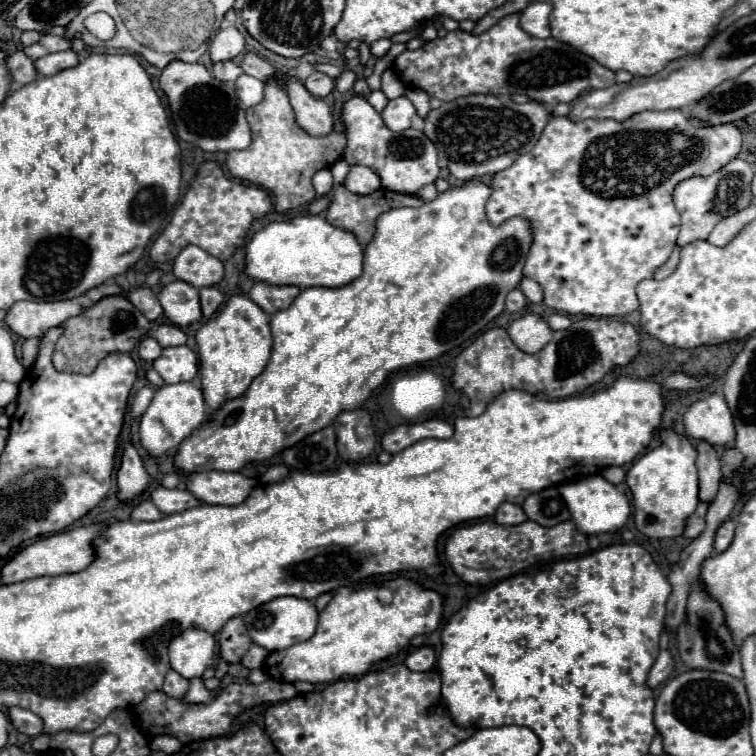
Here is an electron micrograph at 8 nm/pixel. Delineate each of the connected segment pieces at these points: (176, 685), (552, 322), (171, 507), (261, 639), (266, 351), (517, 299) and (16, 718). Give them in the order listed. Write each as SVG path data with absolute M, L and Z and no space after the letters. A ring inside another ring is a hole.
M169 670L167 676L165 676L165 684L163 684L163 692L171 698L183 698L185 692L189 688L189 680L179 676L179 672L175 670Z
M551 314L547 322L549 322L549 326L551 326L553 330L565 330L565 328L571 326L571 320L569 320L565 314Z
M157 486L151 492L151 500L155 502L155 506L163 514L175 514L175 512L183 512L183 510L189 510L189 508L203 504L189 490L179 490L179 488L169 490L169 488L163 488L163 486Z
M283 596L275 598L243 616L247 624L247 632L251 634L251 640L269 652L289 648L295 642L309 640L315 634L315 624L319 622L319 612L315 604L307 598L297 598L297 596Z
M235 294L211 320L199 328L195 340L199 348L201 385L208 389L214 402L213 410L217 410L225 400L241 396L249 388L251 380L267 366L273 344L269 314L265 314L251 298Z
M515 288L515 290L511 290L511 292L507 294L505 308L507 308L509 312L519 312L521 308L525 308L525 304L527 304L527 298L523 296L523 292L521 292L519 288Z
M9 708L9 718L13 722L13 726L31 736L39 736L43 732L43 720L39 720L39 716L35 716L31 710L23 710L23 708Z

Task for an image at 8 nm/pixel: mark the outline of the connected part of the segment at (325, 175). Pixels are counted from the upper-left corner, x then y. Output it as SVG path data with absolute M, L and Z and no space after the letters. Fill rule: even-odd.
M327 168L319 170L313 176L313 188L315 188L317 196L325 196L325 194L331 192L331 188L333 188L333 176L331 176L331 172Z

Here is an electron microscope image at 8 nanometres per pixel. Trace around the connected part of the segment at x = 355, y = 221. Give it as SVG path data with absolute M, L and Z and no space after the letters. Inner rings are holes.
M337 186L333 190L333 200L331 200L331 206L327 208L327 220L333 224L333 226L339 226L339 228L345 228L345 230L351 230L357 240L367 246L371 244L373 236L375 236L375 220L383 214L383 212L389 212L393 208L403 208L403 206L421 206L425 204L425 200L417 198L417 196L409 196L409 194L401 194L401 192L391 192L387 188L381 188L373 194L367 194L367 196L359 196L359 194L353 194L353 192L347 192L345 186Z

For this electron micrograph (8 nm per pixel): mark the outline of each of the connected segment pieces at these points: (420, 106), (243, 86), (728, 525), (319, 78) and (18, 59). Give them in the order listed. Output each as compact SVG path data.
M409 88L409 90L405 92L405 96L413 102L417 114L419 114L421 118L427 118L427 112L431 110L431 108L429 108L429 96L427 96L423 90L419 90L419 88Z
M241 74L235 80L235 88L237 88L237 96L245 108L255 106L257 102L263 100L263 82L249 74Z
M725 520L717 528L717 532L715 532L715 552L723 552L731 544L733 532L735 532L735 522L733 520Z
M313 72L307 80L305 80L305 88L317 96L317 98L325 98L327 94L331 94L331 90L335 88L335 80L329 78L327 74L321 72Z
M17 50L13 52L9 58L7 58L7 66L13 74L13 84L17 86L17 82L23 86L23 84L29 84L31 80L37 80L37 72L35 72L35 62L23 52L23 50Z

